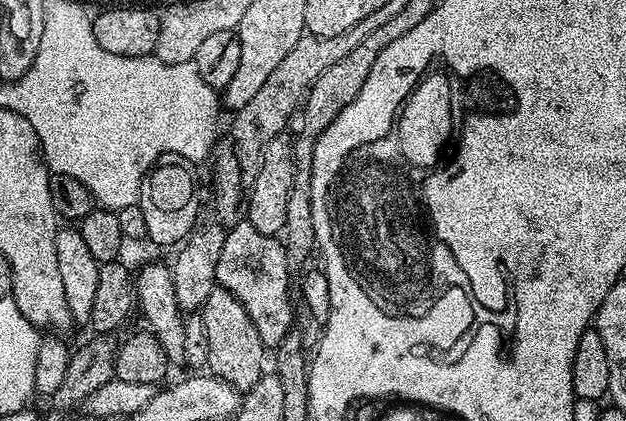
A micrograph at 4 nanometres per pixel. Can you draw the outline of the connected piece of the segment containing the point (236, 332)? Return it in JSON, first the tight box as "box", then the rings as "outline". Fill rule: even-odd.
{"box":[199,287,267,391],"outline":[[[218,287],[211,291],[211,295],[207,295],[199,312],[207,331],[208,372],[231,383],[238,391],[248,391],[255,387],[255,383],[259,383],[261,374],[267,369],[267,347],[263,339],[259,339],[259,331],[255,331],[255,323],[251,323],[251,315],[247,315],[243,303],[239,303],[239,299],[231,295],[231,291]]]}

